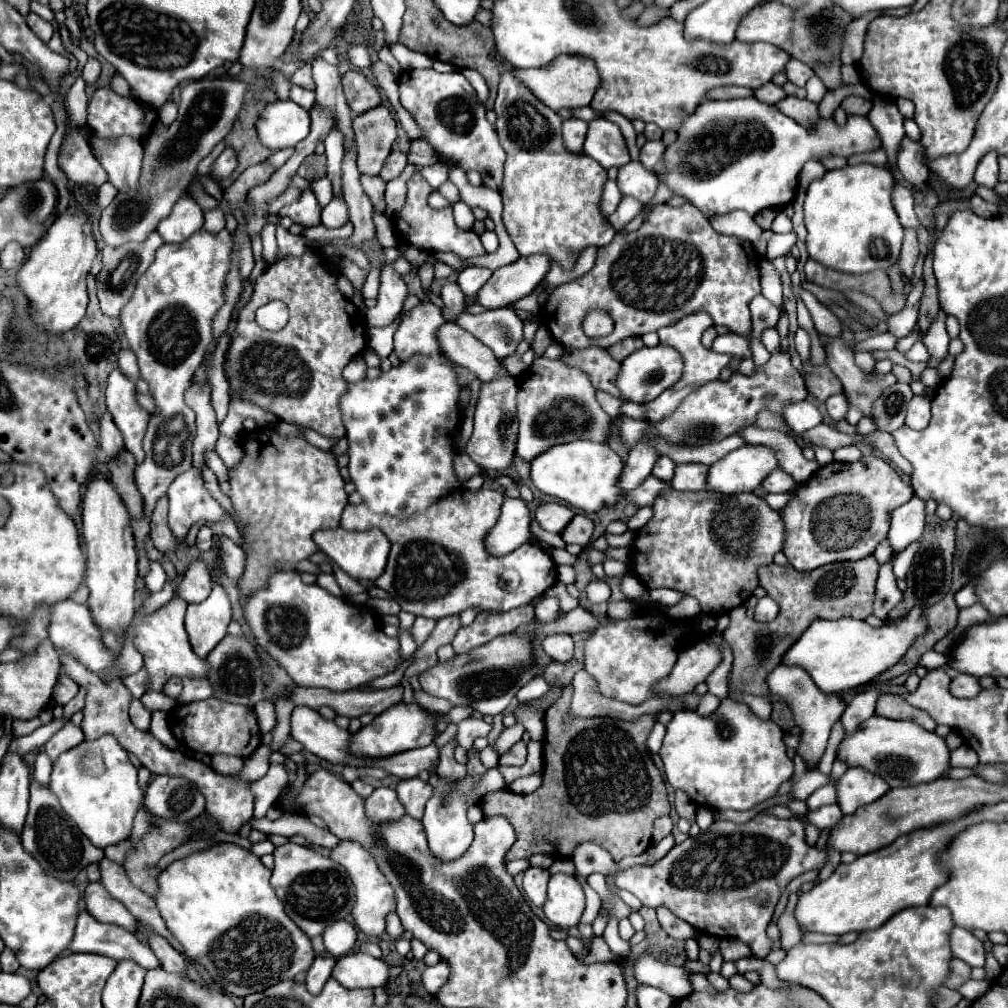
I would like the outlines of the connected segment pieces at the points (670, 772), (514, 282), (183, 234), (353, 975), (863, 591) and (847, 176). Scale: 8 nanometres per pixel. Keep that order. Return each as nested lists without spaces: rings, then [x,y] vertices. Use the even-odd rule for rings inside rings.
[[[723,699],[717,711],[707,717],[697,715],[695,711],[677,711],[673,719],[665,725],[667,733],[659,751],[659,757],[665,765],[667,781],[673,789],[681,789],[689,795],[695,805],[709,809],[735,809],[747,811],[757,803],[775,797],[779,785],[793,775],[793,761],[787,757],[783,745],[783,731],[769,719],[759,719],[745,703]]]
[[[545,253],[519,257],[517,261],[493,271],[491,279],[481,287],[477,301],[487,309],[499,309],[529,295],[551,269],[551,257]]]
[[[179,199],[171,213],[159,223],[157,233],[165,243],[183,243],[203,227],[203,211],[193,199]]]
[[[349,953],[337,959],[331,977],[337,979],[347,989],[385,987],[389,977],[389,967],[385,961],[375,959],[371,955]]]
[[[867,557],[861,561],[831,563],[813,569],[809,573],[801,573],[793,567],[781,567],[775,563],[761,567],[759,585],[765,587],[769,597],[777,601],[779,615],[765,625],[767,629],[753,629],[751,633],[731,633],[727,627],[725,639],[731,641],[735,653],[729,695],[739,691],[769,699],[767,675],[781,663],[783,655],[791,649],[791,645],[815,619],[839,619],[839,617],[867,619],[869,615],[873,615],[877,573],[879,573],[879,565],[875,557]]]
[[[869,163],[833,169],[813,181],[805,197],[805,245],[809,259],[851,275],[895,265],[901,253],[903,227],[891,207],[893,183],[895,177],[887,167]]]

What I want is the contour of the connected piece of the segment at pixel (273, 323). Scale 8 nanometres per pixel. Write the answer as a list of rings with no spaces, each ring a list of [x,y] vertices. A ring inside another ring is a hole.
[[[279,301],[275,307],[259,307],[255,321],[261,329],[281,331],[287,325],[287,307]]]

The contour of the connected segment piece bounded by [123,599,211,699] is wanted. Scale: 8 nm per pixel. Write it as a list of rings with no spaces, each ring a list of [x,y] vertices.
[[[171,599],[167,605],[157,609],[153,615],[135,617],[135,621],[131,623],[131,629],[127,629],[127,635],[129,633],[135,635],[135,647],[139,649],[139,653],[145,659],[145,665],[141,671],[123,679],[123,685],[131,691],[131,695],[135,699],[139,699],[147,687],[151,687],[153,691],[161,691],[163,683],[171,677],[191,677],[191,679],[207,677],[211,665],[207,663],[207,659],[201,659],[199,655],[195,655],[191,651],[191,643],[189,643],[187,631],[183,627],[185,609],[187,609],[187,605],[183,601]]]

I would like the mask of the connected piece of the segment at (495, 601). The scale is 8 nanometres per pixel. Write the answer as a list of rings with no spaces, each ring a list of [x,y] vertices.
[[[459,487],[435,503],[427,513],[413,515],[411,519],[371,515],[363,503],[347,505],[341,527],[347,531],[377,527],[387,535],[391,543],[389,563],[375,585],[387,591],[403,611],[435,621],[459,615],[465,609],[505,613],[529,605],[535,597],[543,595],[555,583],[557,569],[553,559],[537,543],[525,543],[501,557],[495,557],[485,549],[485,537],[501,515],[503,499],[505,495],[501,491],[487,487],[475,493]]]

